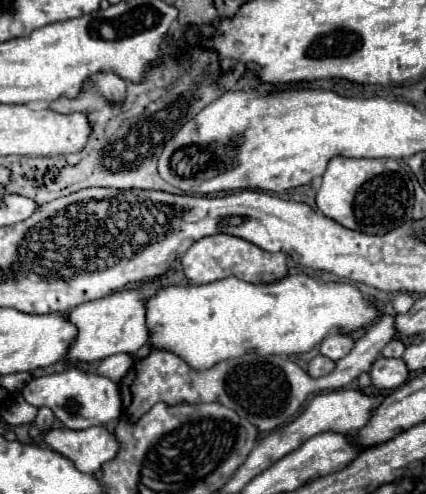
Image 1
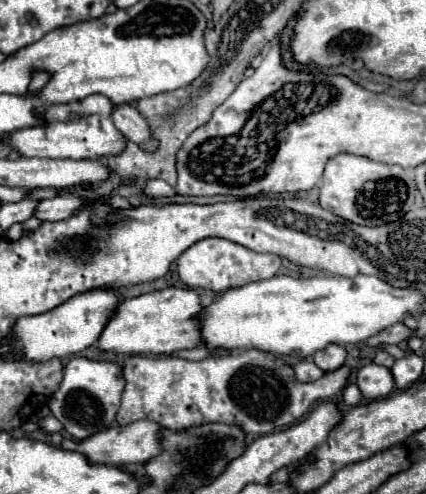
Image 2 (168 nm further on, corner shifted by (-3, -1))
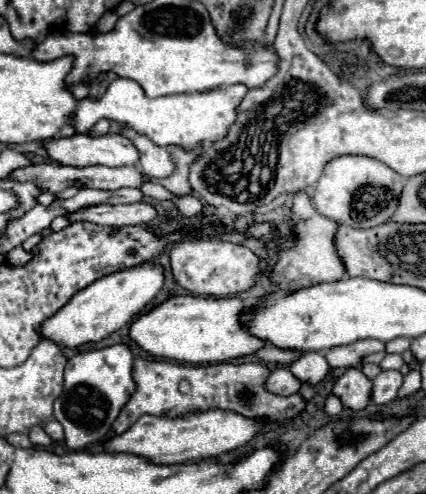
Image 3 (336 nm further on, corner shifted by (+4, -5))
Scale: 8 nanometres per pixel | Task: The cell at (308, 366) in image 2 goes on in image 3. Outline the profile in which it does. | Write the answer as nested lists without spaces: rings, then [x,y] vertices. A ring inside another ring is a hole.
[[[278,367],[268,377],[268,389],[276,395],[292,395],[298,393],[300,387],[302,387],[300,379],[296,379],[288,367]]]

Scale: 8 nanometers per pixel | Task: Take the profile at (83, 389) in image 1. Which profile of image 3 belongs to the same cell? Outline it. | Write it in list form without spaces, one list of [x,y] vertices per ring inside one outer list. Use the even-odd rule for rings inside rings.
[[[112,345],[74,355],[64,369],[64,391],[54,401],[54,419],[64,427],[66,445],[72,451],[102,441],[126,405],[136,385],[132,381],[132,353],[126,345]]]

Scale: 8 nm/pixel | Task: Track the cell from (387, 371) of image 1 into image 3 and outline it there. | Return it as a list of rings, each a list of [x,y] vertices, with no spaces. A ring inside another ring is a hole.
[[[352,367],[336,381],[334,395],[340,397],[344,407],[360,411],[372,401],[372,381],[360,369]]]

